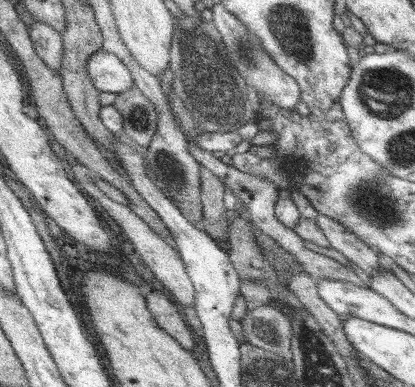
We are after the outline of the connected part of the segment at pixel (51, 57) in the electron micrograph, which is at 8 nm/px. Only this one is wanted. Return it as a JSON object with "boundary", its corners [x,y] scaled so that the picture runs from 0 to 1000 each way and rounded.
{"boundary":[[[87,52],[70,83],[87,140],[125,183],[145,189],[152,147],[152,103],[147,88],[120,65]]]}

